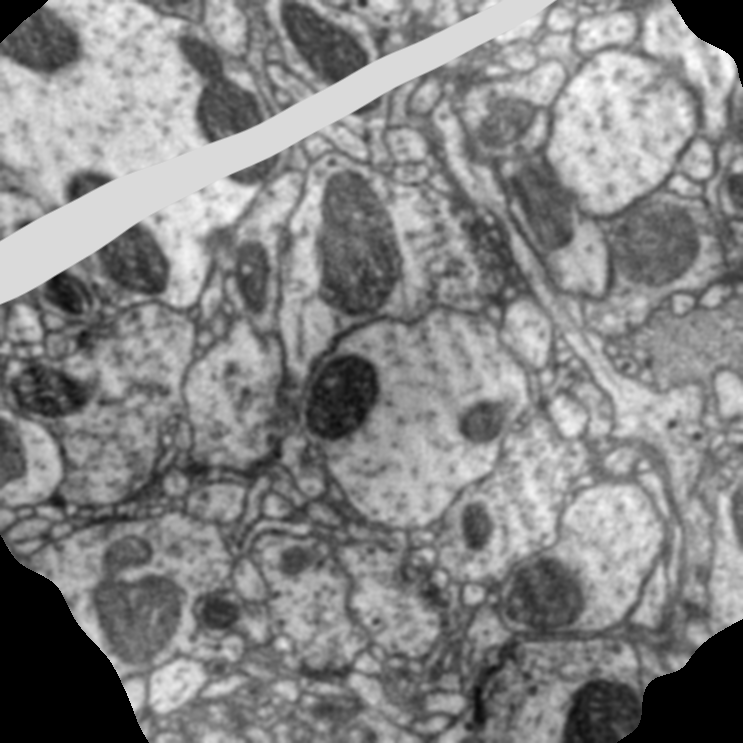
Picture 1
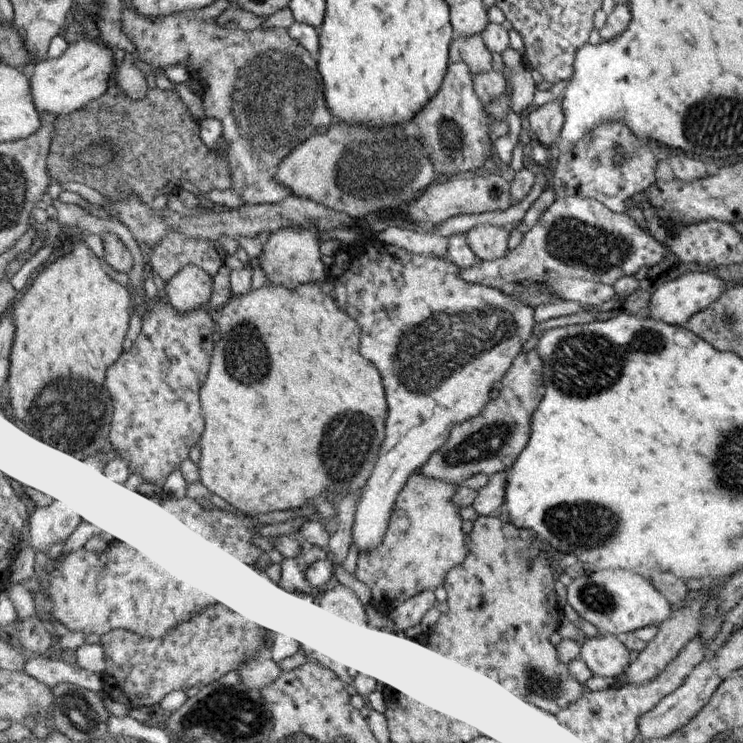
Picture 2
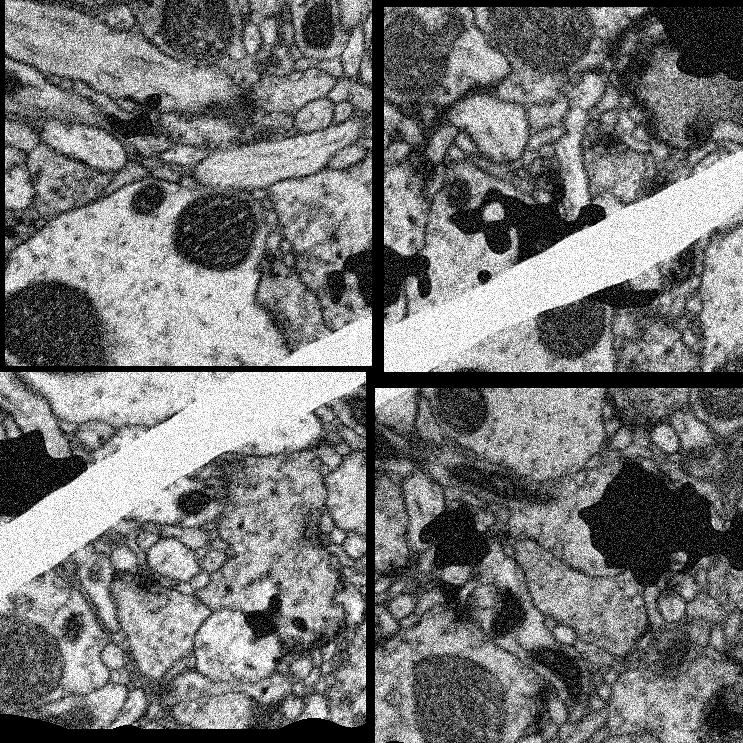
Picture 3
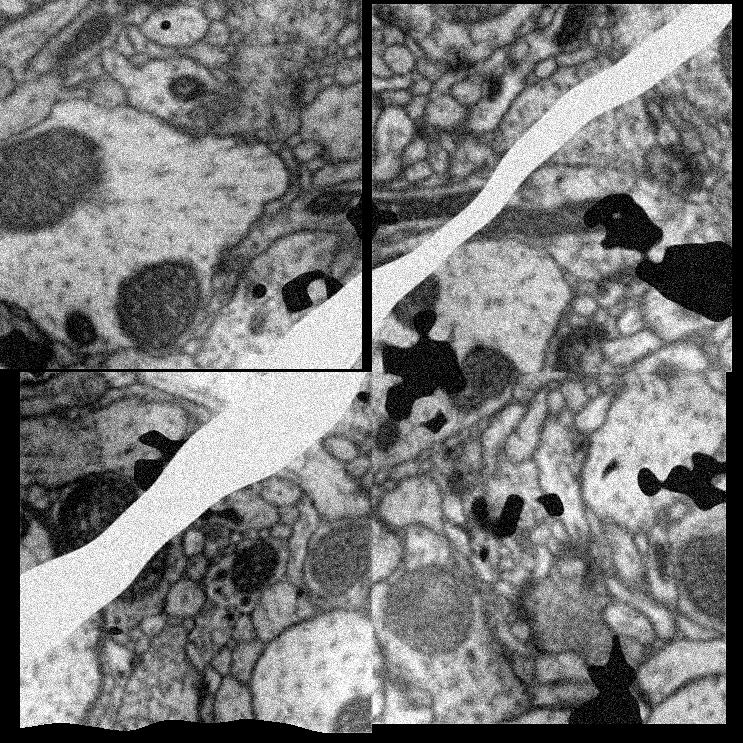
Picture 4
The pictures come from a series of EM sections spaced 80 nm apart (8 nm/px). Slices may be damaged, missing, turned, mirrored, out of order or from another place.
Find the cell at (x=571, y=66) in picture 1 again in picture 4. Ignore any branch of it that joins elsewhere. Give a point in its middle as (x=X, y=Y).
(x=244, y=654)

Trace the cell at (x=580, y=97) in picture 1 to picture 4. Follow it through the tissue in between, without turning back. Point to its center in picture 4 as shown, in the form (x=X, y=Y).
(x=322, y=691)

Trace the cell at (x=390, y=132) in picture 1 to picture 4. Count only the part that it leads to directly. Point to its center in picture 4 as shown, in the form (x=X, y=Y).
(x=280, y=492)

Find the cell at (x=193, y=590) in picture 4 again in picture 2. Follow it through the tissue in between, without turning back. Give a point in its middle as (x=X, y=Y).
(x=546, y=123)

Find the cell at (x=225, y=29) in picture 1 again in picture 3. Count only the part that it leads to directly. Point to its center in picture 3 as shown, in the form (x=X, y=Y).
(x=95, y=147)

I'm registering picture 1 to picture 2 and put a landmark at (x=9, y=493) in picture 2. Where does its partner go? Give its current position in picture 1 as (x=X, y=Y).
(x=544, y=640)

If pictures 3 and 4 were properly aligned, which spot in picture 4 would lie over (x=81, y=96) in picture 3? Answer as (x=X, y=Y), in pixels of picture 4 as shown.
(x=24, y=404)

